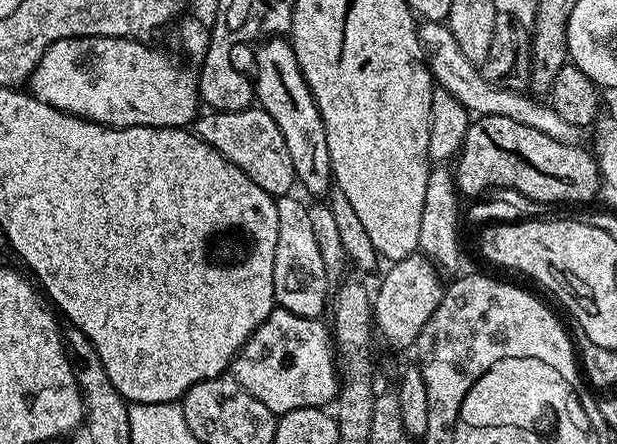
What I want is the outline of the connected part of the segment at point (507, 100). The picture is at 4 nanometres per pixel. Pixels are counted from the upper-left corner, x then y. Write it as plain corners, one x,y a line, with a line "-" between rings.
422,19
419,24
419,35
421,37
421,44
425,48
427,63
430,70
433,71
434,81
440,87
446,88
448,92
455,94
455,98
459,98
459,102
463,102
463,106
474,117
498,116
499,118
515,118
515,122
519,122
523,126
531,126
531,130
539,130
559,142
567,142
568,144
578,143
579,138
577,136
579,136
579,130
575,126
571,126
571,122
561,118
553,109
552,103
546,102
544,99
532,94
522,94
510,88
500,88
491,82
487,82
484,71
478,65
473,64
471,58
467,58
467,54
463,54
463,50
459,50
459,42
455,42
455,34
451,34
448,23
440,20

